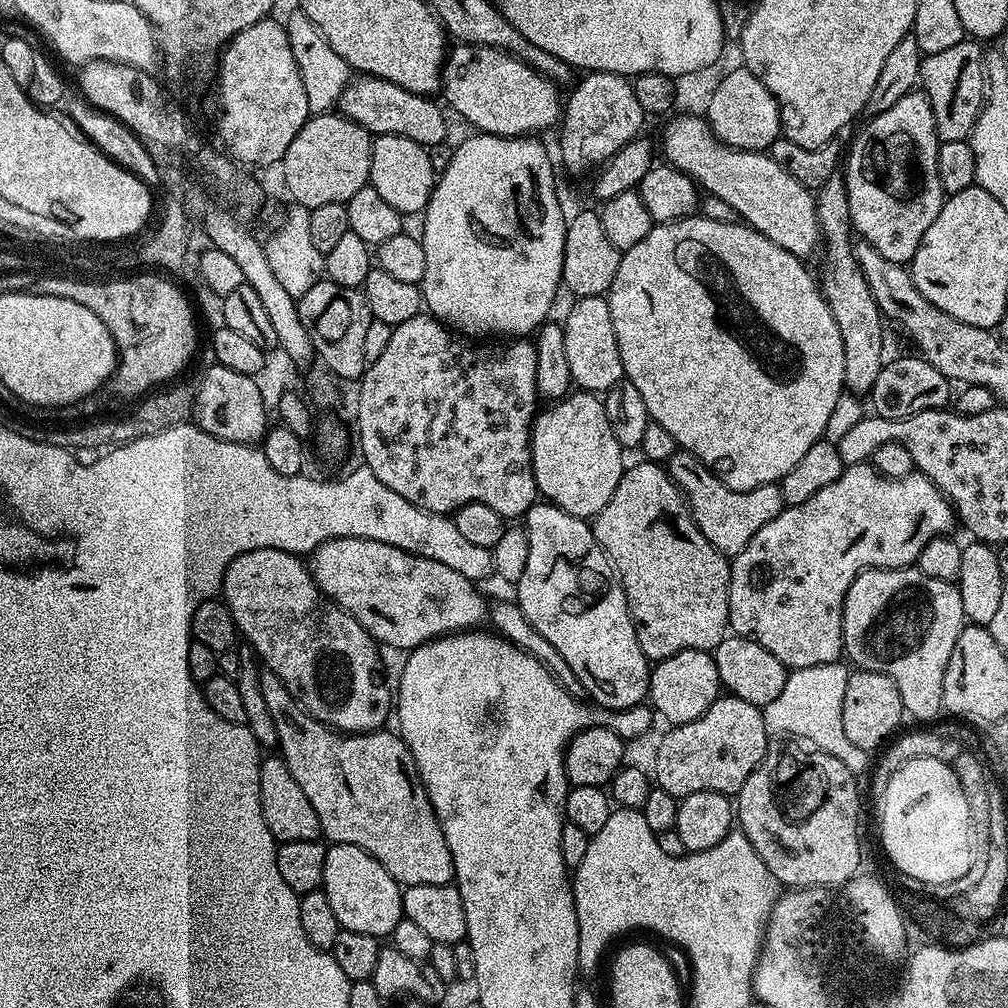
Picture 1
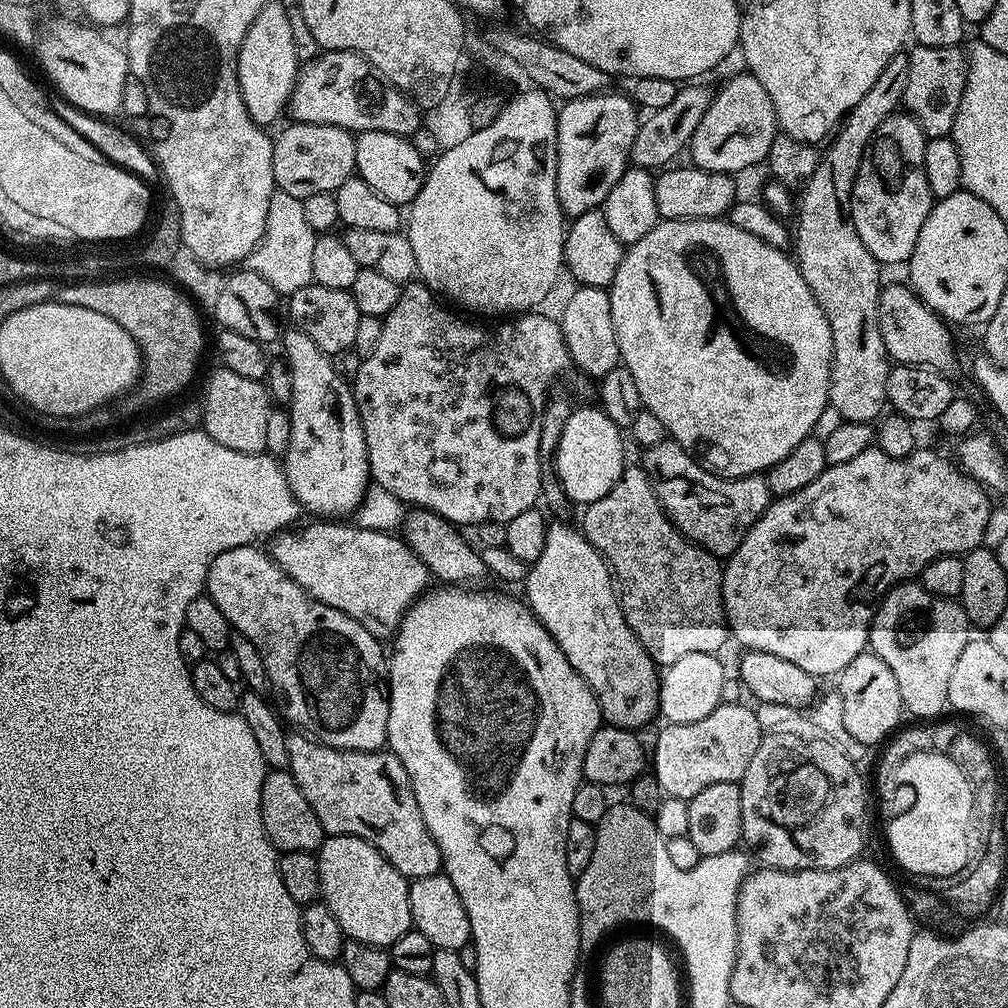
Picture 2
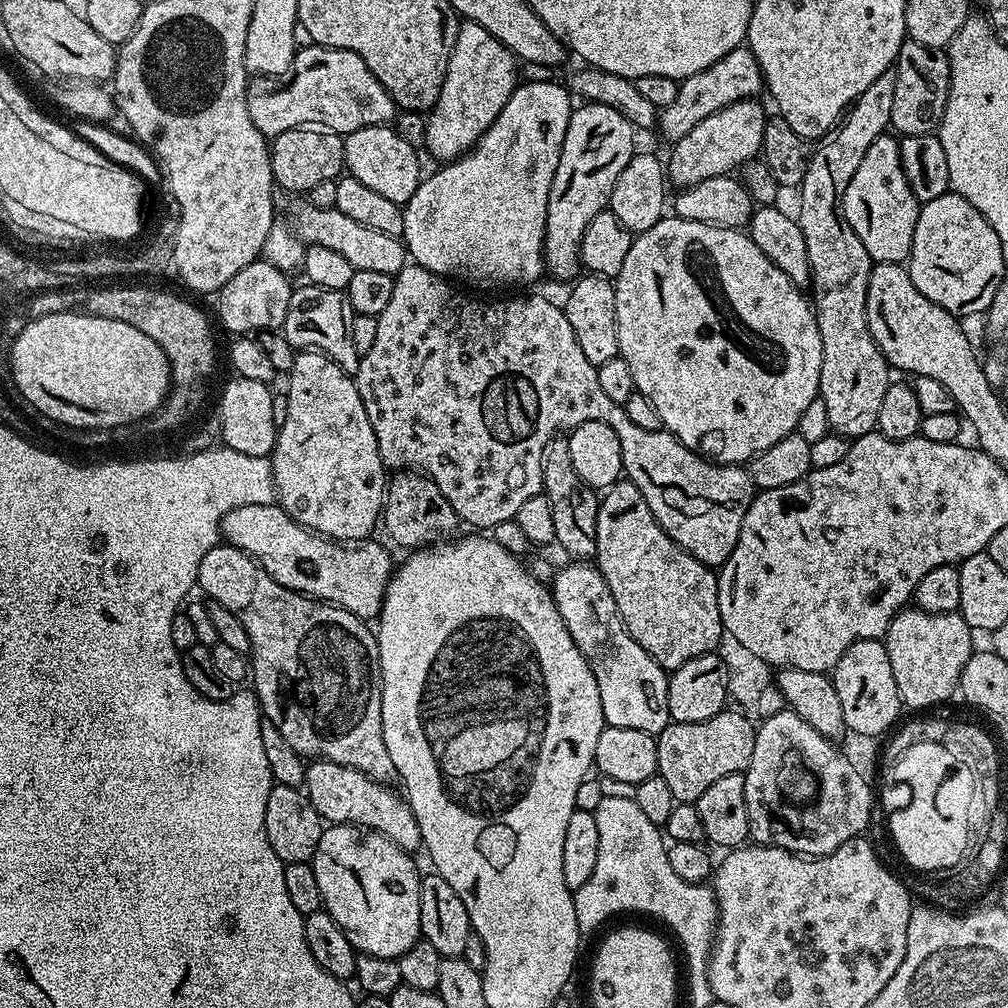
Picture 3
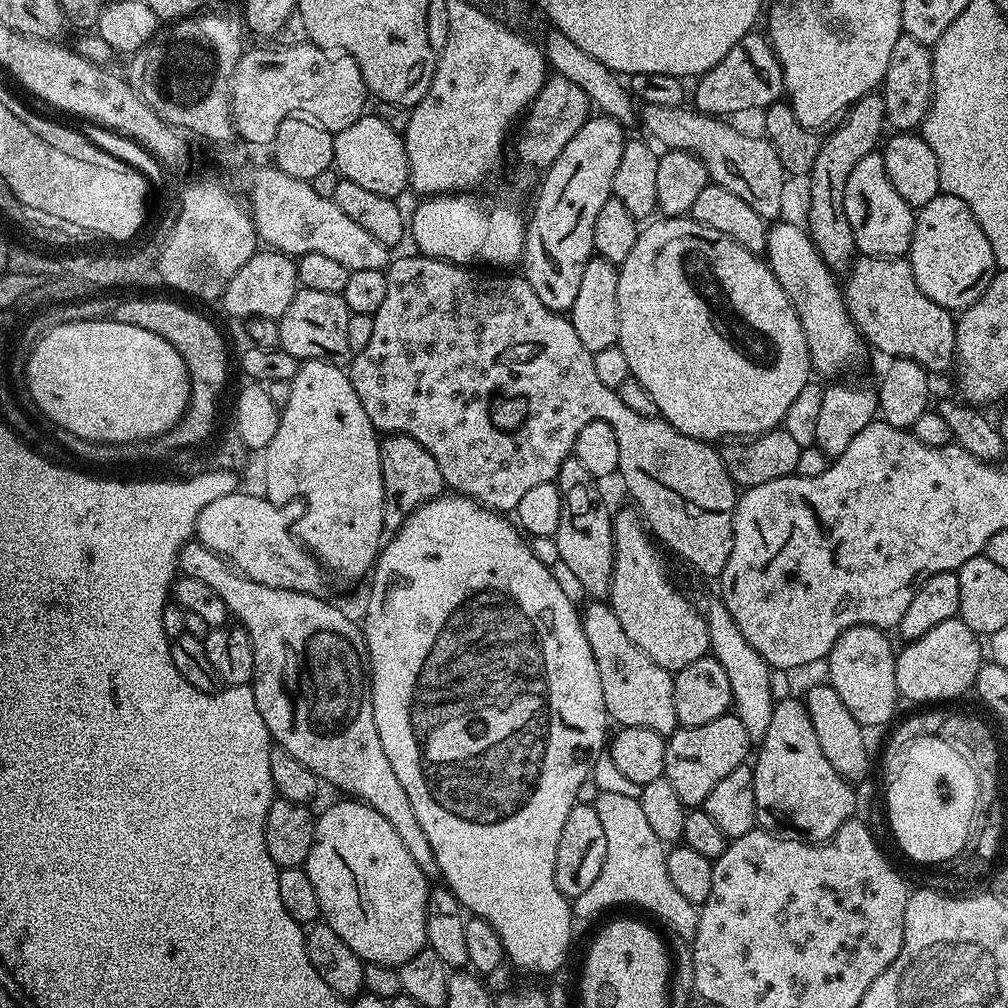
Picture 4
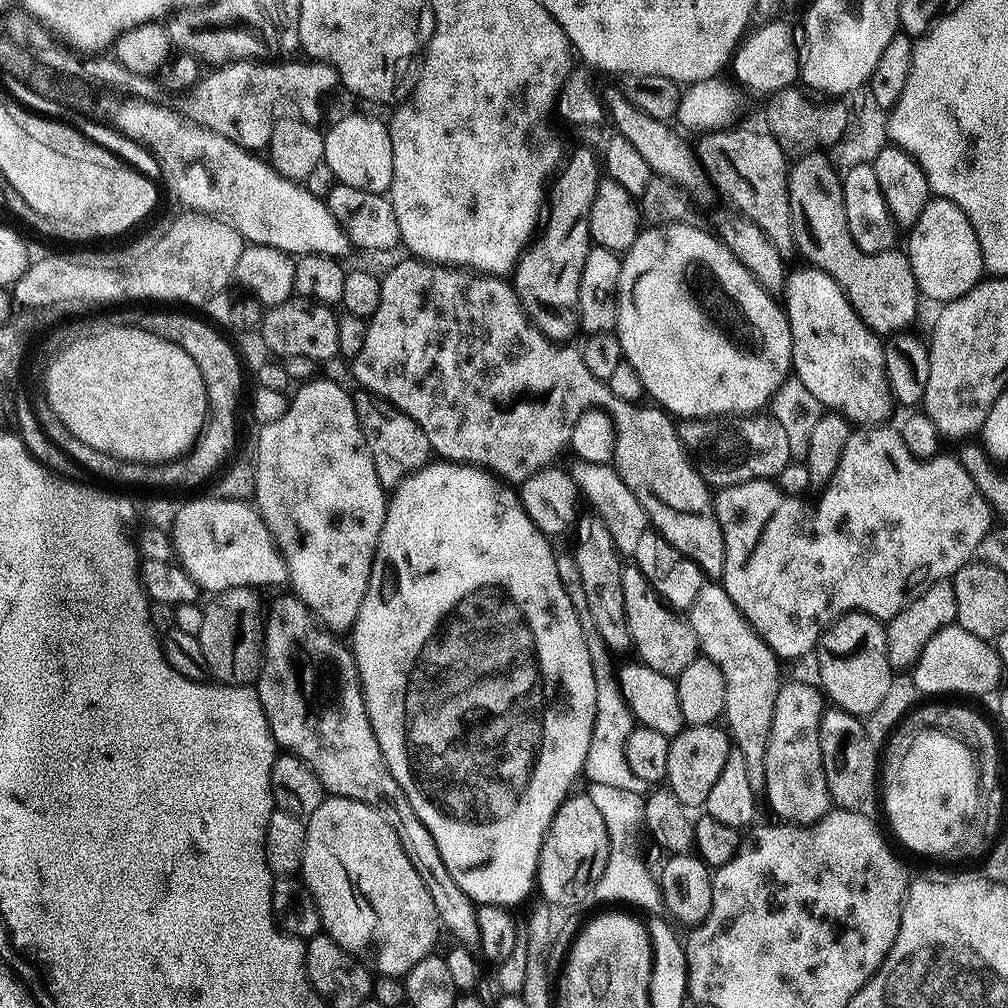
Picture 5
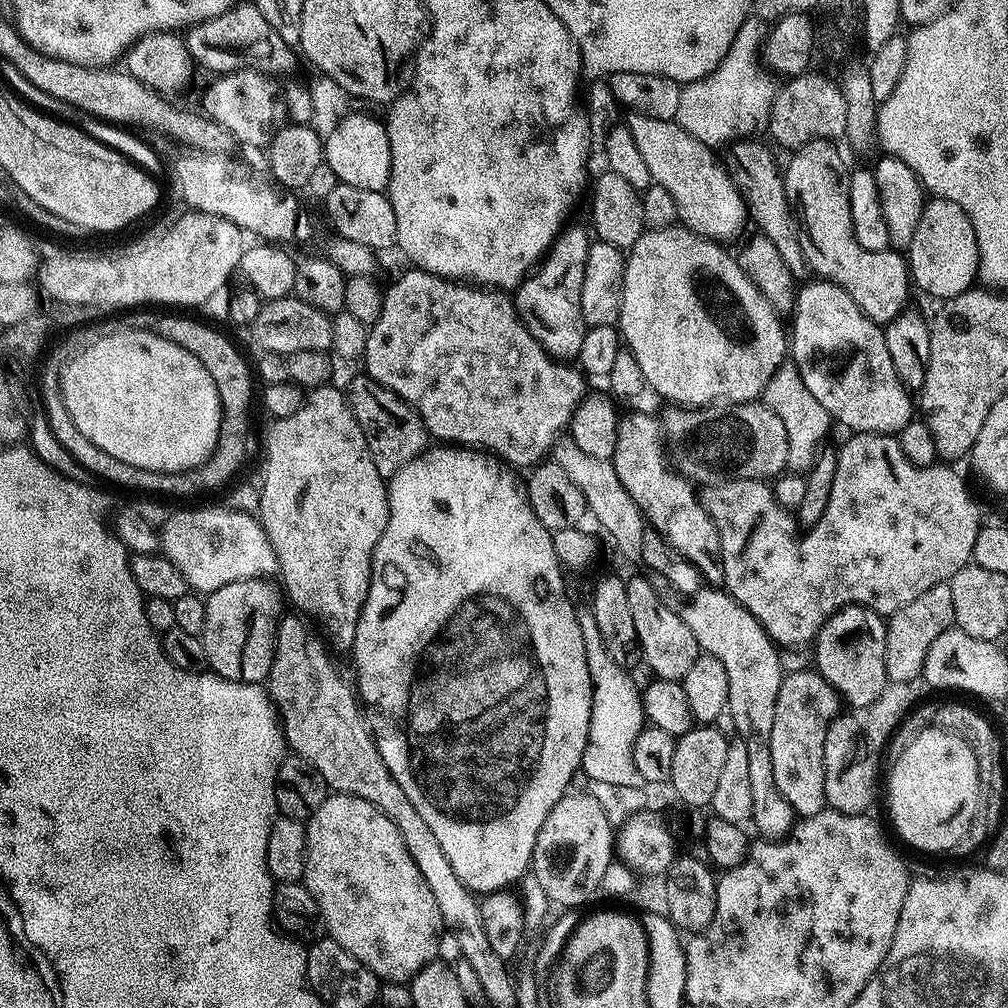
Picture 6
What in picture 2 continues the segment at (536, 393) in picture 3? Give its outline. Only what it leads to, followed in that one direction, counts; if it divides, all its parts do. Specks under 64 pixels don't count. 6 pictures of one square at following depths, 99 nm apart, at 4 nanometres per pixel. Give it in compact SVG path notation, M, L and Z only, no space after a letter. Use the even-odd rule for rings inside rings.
M409 282L400 290L398 302L394 302L394 310L390 310L383 317L382 335L374 350L359 361L350 387L358 414L362 422L362 434L366 434L366 454L368 455L368 471L375 487L390 490L408 506L425 508L442 518L446 518L454 525L484 524L489 520L492 524L503 526L522 514L522 510L537 507L541 499L540 494L540 435L542 434L542 414L544 403L548 401L552 383L563 374L567 368L573 367L573 362L568 350L564 335L559 323L546 318L539 310L513 315L505 319L505 324L496 324L487 328L484 324L471 324L468 320L459 320L452 312L440 308L441 301L431 288L422 282ZM671 438L658 442L658 446L643 449L642 455L644 455L642 461L644 472L650 478L654 494L663 506L665 514L671 518L672 525L686 539L700 548L705 548L717 558L727 558L736 553L738 546L742 546L746 534L754 526L754 522L758 522L760 515L768 509L774 499L763 475L744 476L741 480L724 480L702 467L695 456L690 455L681 444L677 444Z

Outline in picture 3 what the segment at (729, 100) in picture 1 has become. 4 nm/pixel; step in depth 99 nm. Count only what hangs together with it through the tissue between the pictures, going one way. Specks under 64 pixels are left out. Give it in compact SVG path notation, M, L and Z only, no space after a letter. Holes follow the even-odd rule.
M759 99L739 100L714 114L702 118L686 138L671 145L672 153L666 156L666 176L676 183L677 189L689 188L692 184L706 182L706 178L718 178L735 173L739 164L755 161L762 152L766 113Z

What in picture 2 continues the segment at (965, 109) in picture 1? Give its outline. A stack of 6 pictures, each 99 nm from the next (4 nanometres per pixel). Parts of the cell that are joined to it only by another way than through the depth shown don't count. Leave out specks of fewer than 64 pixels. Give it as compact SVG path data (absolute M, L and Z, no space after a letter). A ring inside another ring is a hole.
M916 44L913 49L908 52L910 75L906 78L903 111L918 122L925 137L947 136L952 131L962 94L966 90L968 57L965 49L960 46L951 48L921 44Z

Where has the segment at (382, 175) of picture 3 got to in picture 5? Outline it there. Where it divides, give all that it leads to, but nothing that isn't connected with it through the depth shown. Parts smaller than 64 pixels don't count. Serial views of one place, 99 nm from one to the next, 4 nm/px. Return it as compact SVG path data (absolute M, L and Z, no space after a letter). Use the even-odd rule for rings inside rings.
M376 116L342 117L332 129L324 132L323 164L330 166L337 184L387 193L394 178L394 146L390 142L387 123Z

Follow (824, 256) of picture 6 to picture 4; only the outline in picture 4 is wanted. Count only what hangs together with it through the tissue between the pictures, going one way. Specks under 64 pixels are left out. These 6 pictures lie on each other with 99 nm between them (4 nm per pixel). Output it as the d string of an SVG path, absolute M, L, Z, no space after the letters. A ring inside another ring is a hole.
M860 256L851 261L847 276L848 281L842 284L844 304L861 337L871 347L873 344L888 358L918 362L930 374L953 367L956 358L953 313L922 294L907 259Z

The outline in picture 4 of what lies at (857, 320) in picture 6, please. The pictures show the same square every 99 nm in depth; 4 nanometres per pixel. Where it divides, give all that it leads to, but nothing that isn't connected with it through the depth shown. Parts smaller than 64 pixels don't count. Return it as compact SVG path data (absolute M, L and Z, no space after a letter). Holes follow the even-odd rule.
M786 218L777 219L768 229L764 252L768 269L774 274L774 278L778 278L782 290L786 290L802 322L813 373L817 377L836 378L839 377L836 376L839 372L854 367L864 356L865 341L850 318L841 285L838 282L836 284L832 269L826 266L826 262L818 254L807 227Z

